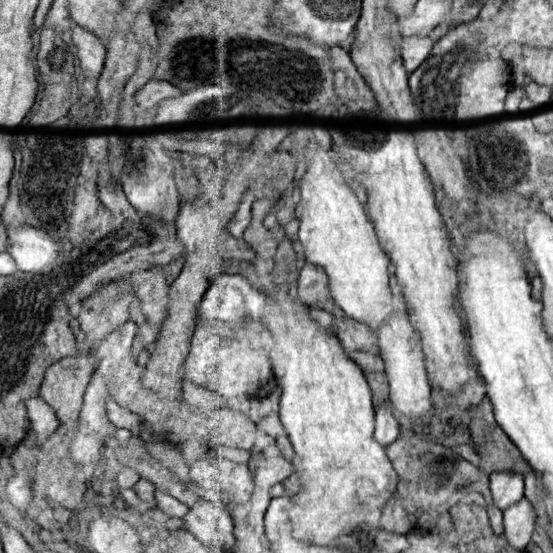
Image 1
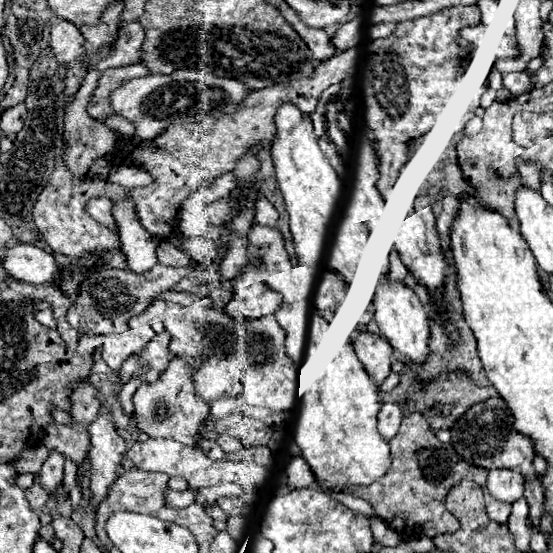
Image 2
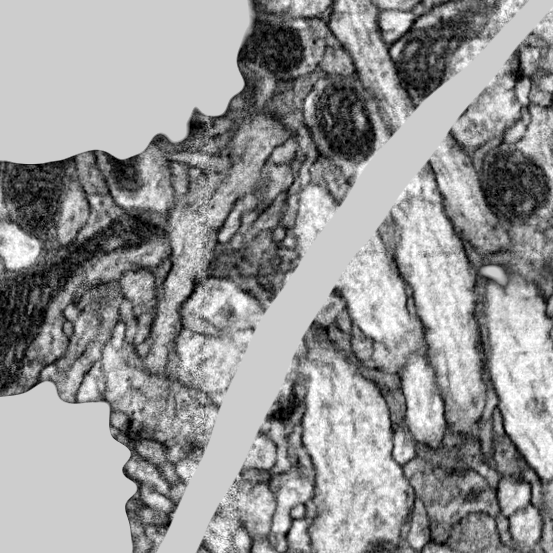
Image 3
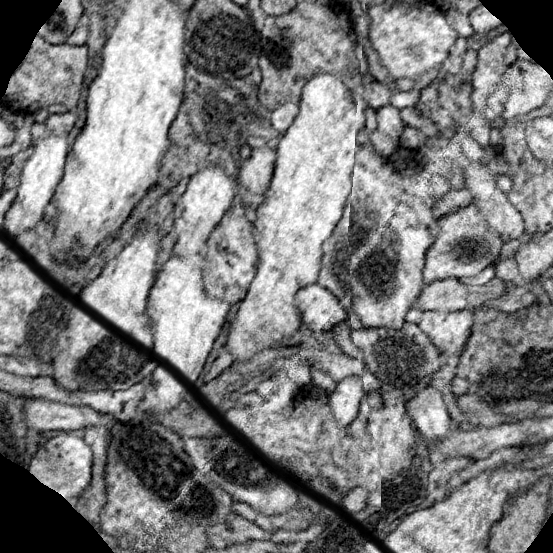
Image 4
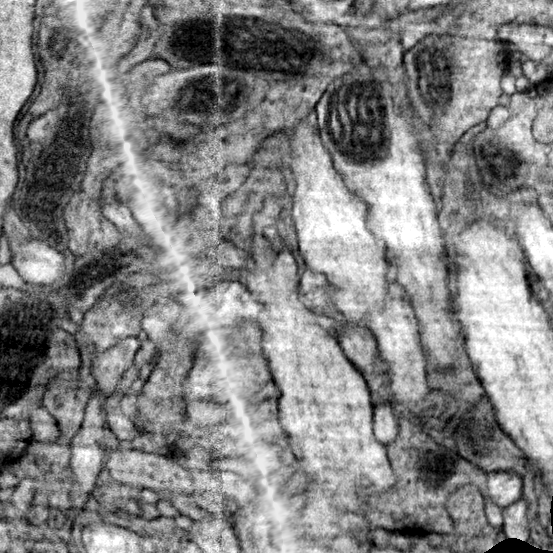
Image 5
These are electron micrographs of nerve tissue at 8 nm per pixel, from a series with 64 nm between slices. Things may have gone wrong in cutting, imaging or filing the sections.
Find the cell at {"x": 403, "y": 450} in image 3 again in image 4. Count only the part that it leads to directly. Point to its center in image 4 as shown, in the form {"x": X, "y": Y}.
{"x": 281, "y": 119}

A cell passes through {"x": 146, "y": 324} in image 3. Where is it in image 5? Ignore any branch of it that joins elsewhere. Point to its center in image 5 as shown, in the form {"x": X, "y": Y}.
{"x": 146, "y": 356}

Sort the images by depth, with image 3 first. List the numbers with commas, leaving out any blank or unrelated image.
3, 1, 5, 2, 4

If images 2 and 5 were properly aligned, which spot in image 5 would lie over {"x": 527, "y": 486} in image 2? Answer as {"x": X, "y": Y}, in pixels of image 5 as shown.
{"x": 522, "y": 488}

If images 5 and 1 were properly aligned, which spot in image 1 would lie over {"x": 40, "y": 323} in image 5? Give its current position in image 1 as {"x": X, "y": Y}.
{"x": 37, "y": 312}

